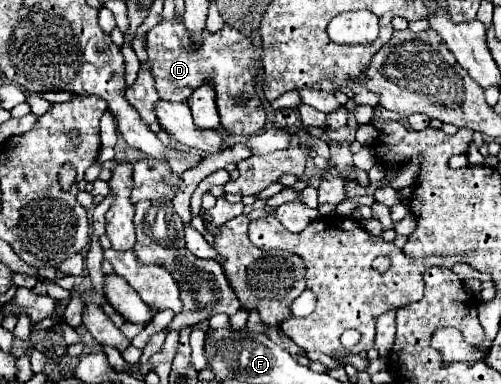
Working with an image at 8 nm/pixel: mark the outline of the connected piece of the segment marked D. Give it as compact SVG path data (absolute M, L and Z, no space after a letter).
M161 17L161 21L153 29L147 31L145 47L147 47L147 63L149 63L151 75L155 79L155 89L161 99L189 101L189 95L193 95L193 91L197 87L201 87L203 83L209 83L215 87L221 125L229 135L253 135L263 129L265 109L257 95L257 49L241 31L237 31L235 27L231 27L227 23L215 33L205 29L201 35L201 45L197 45L189 39L189 31L185 31L183 19L173 17L171 21L167 21Z

